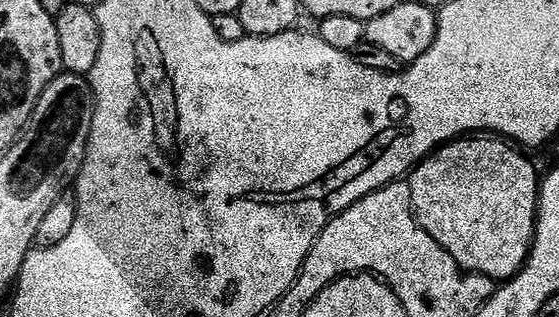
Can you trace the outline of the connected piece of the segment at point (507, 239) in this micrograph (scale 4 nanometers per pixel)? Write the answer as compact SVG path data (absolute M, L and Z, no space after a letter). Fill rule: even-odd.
M464 136L428 154L409 175L411 207L420 228L466 273L510 280L531 254L541 174L518 152L523 153L499 136Z

